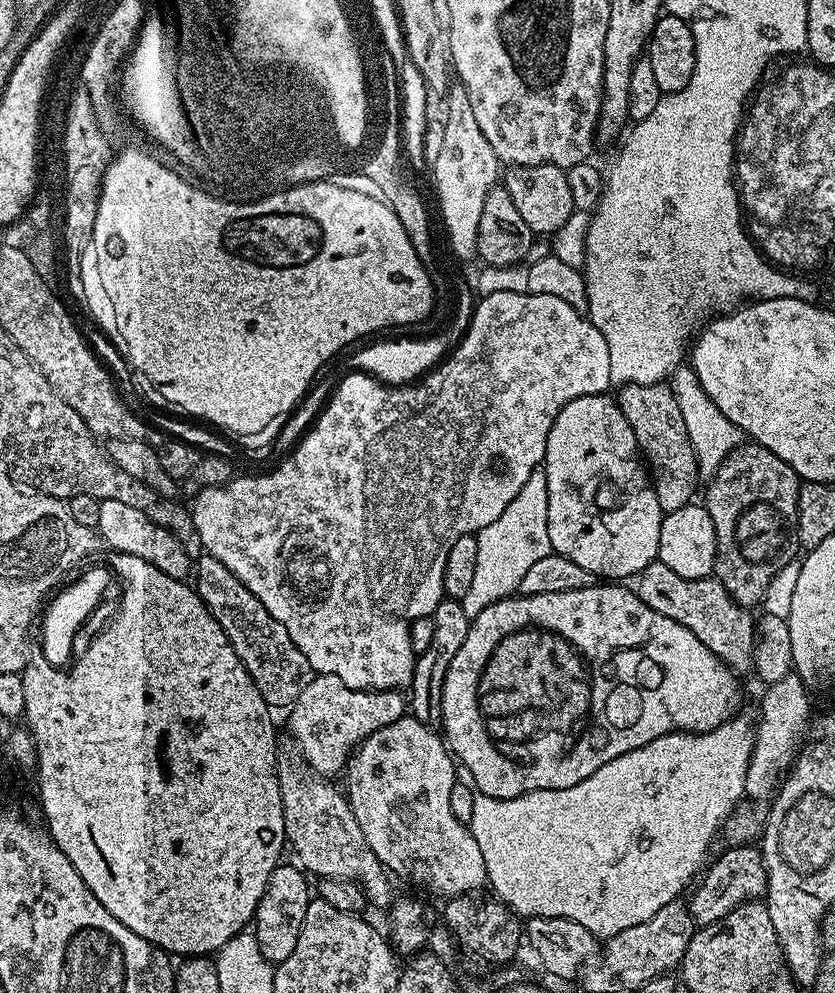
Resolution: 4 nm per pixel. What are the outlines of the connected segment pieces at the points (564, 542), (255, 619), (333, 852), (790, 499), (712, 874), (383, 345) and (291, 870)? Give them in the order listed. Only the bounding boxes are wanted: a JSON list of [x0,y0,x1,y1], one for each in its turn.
[[542,394,665,582],[194,554,314,709],[276,755,393,905],[702,442,801,609],[686,846,768,925],[351,282,476,386],[254,862,310,966]]

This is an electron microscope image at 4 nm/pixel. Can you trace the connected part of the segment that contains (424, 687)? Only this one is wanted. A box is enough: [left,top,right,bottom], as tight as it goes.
[410,598,470,726]

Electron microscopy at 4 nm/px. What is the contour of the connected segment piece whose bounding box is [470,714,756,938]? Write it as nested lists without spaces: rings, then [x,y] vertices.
[[[733,715],[732,719],[709,732],[671,732],[662,738],[654,738],[654,742],[646,742],[646,746],[638,746],[606,762],[598,770],[594,770],[590,778],[569,788],[527,792],[509,800],[496,800],[492,796],[477,795],[470,827],[474,834],[474,842],[478,842],[478,850],[482,850],[482,862],[486,862],[488,884],[496,891],[495,899],[512,909],[520,918],[534,916],[570,918],[570,922],[578,922],[578,926],[586,926],[586,930],[590,930],[590,934],[597,938],[617,936],[630,926],[638,926],[638,922],[646,922],[654,918],[654,914],[658,914],[662,906],[673,903],[679,897],[676,895],[684,887],[685,889],[689,887],[688,882],[692,875],[694,878],[701,871],[712,835],[719,828],[721,831],[726,817],[735,809],[732,807],[745,795],[744,783],[752,748],[755,746],[756,729],[751,719],[748,721],[746,717],[740,715]]]

